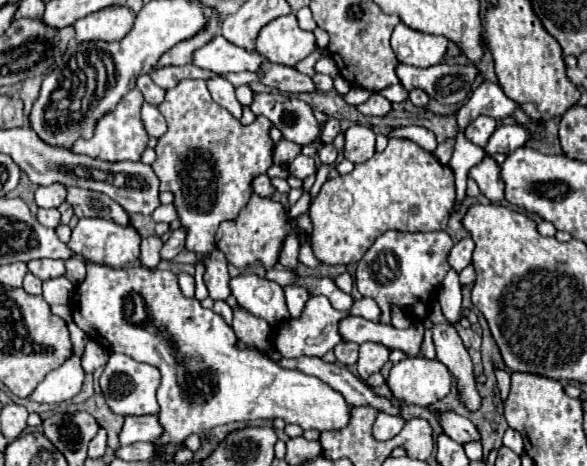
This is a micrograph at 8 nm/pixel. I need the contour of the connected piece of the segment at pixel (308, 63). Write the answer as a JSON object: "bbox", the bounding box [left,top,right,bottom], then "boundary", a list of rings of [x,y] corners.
{"bbox":[295,49,327,77],"boundary":[[[317,49],[317,51],[313,51],[309,57],[305,57],[303,61],[299,61],[295,67],[297,67],[301,73],[305,73],[305,75],[313,77],[313,75],[315,75],[315,63],[317,63],[321,57],[325,57],[325,55],[327,55],[327,51]]]}

